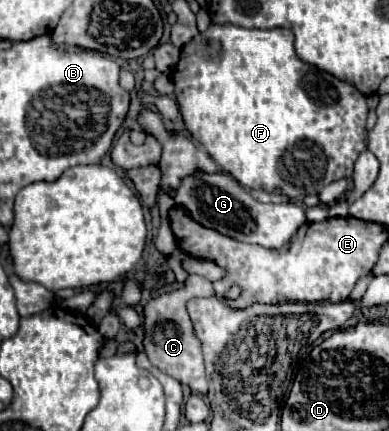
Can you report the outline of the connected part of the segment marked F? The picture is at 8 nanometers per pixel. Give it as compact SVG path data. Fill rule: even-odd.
M231 23L209 25L205 33L199 33L181 49L173 83L187 131L191 131L223 171L231 173L247 189L279 189L289 197L301 199L303 195L317 195L335 179L353 175L355 159L367 149L365 121L369 109L365 95L351 83L301 61L293 43L295 35L285 27L245 29ZM299 173L305 179L291 181Z

